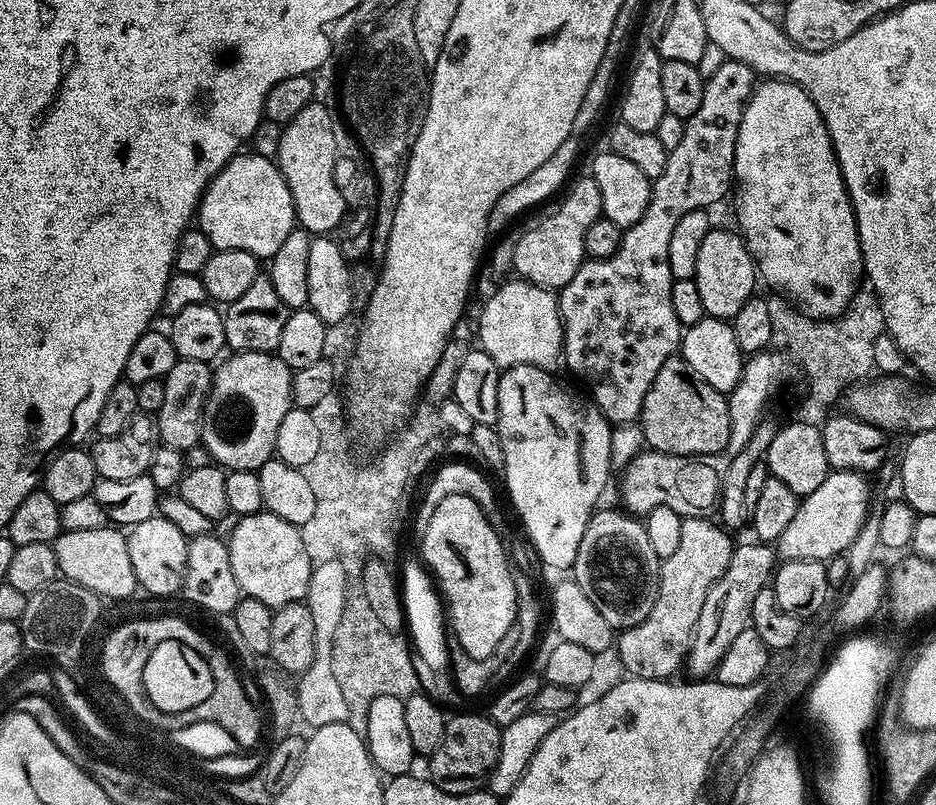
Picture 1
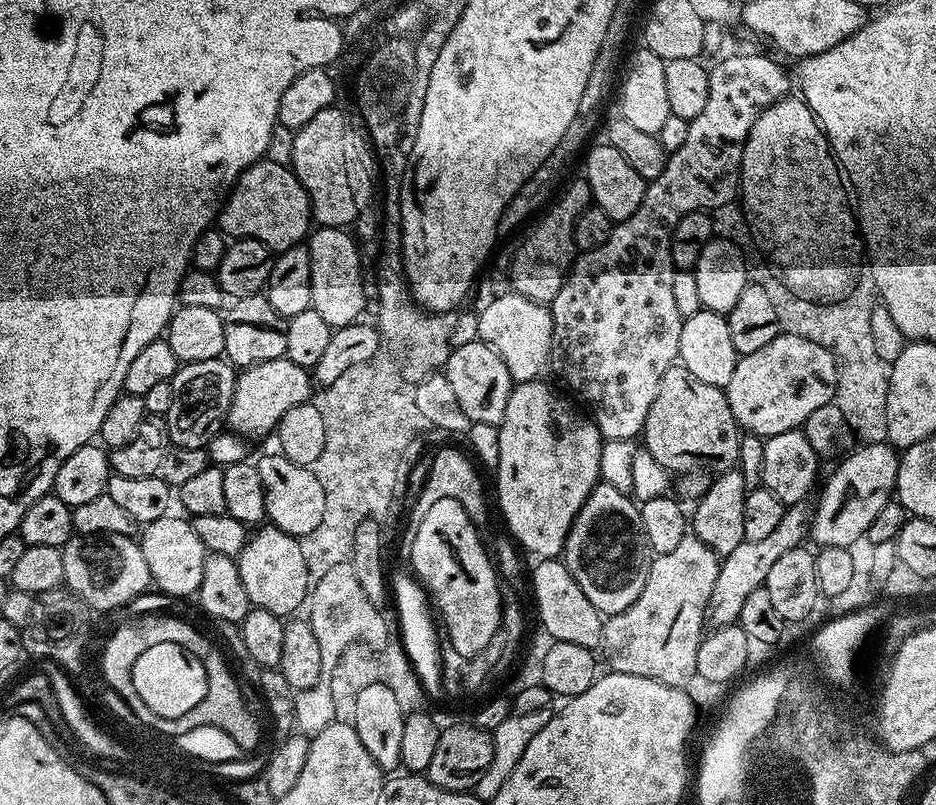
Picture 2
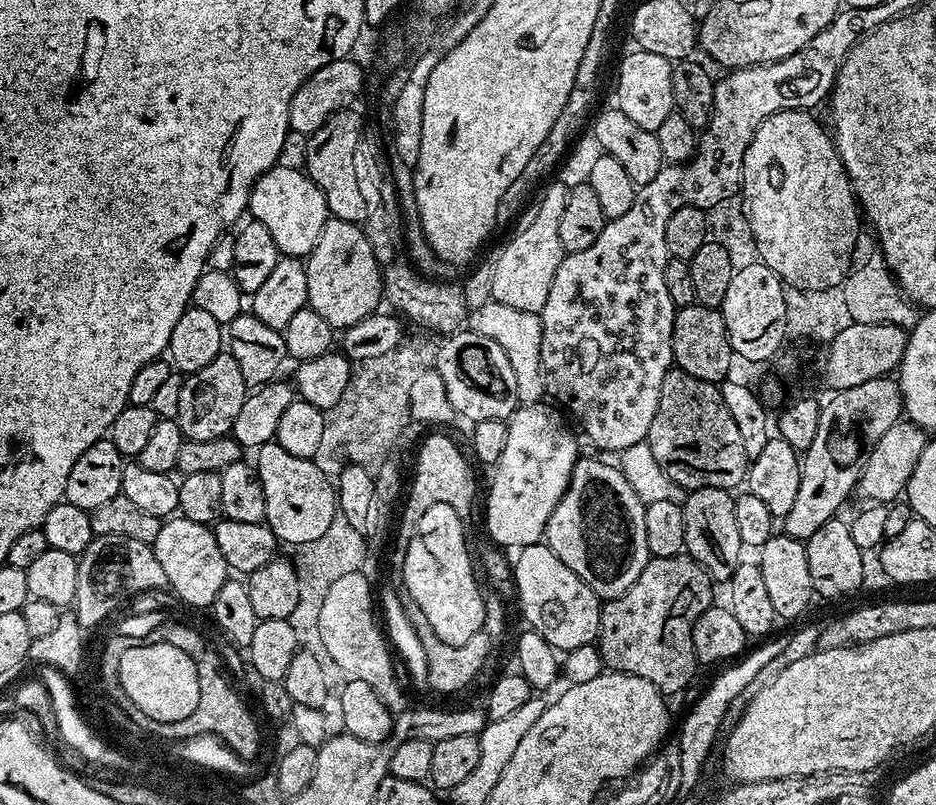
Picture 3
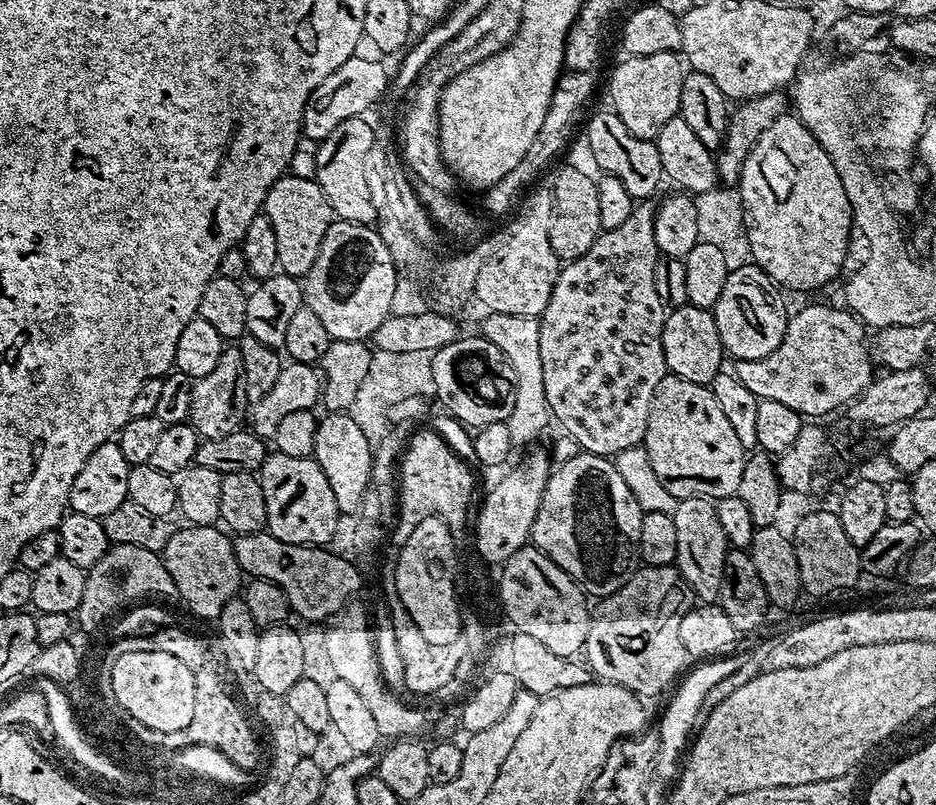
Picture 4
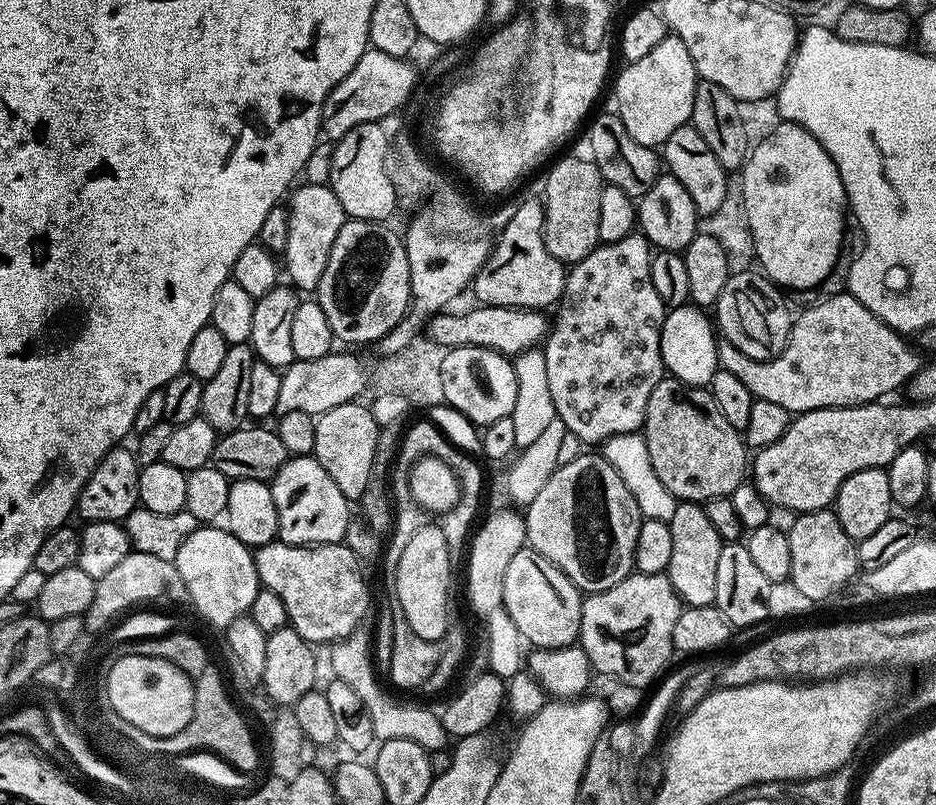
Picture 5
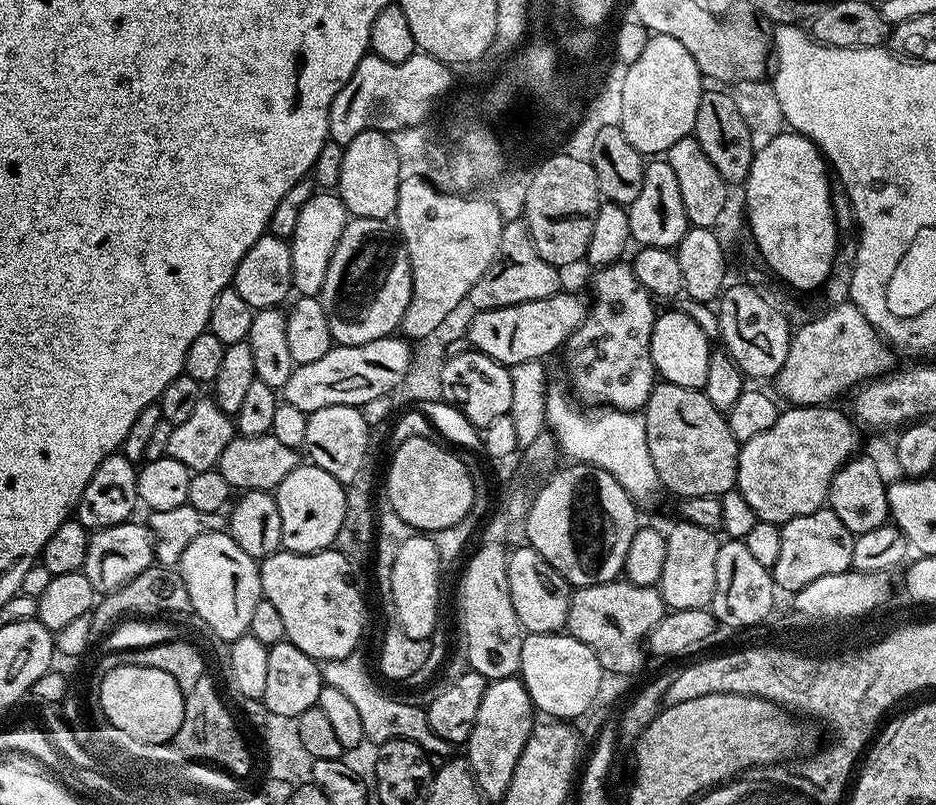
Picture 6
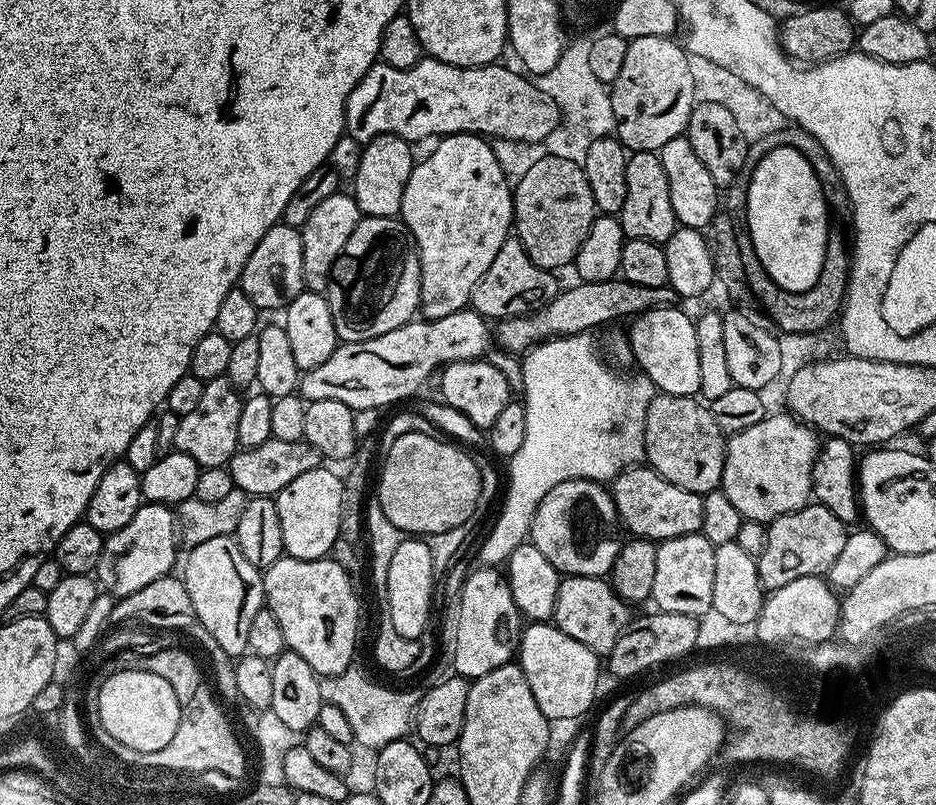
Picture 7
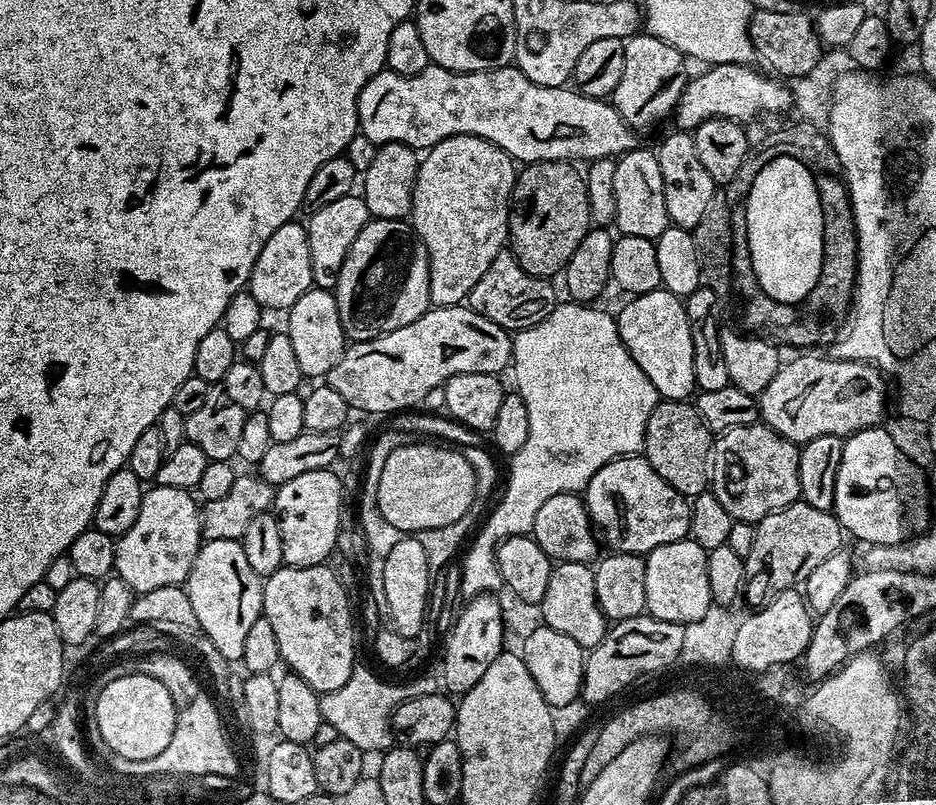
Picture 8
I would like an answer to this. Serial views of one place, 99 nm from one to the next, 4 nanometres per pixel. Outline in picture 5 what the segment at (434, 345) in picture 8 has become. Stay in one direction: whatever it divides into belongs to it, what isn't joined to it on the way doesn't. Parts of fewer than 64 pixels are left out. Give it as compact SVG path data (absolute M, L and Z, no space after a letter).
M333 350L317 360L298 360L295 359L289 368L283 369L280 377L281 388L278 389L278 404L276 412L283 414L286 412L301 412L310 414L314 418L323 415L328 410L333 410L336 406L342 406L343 403L350 403L360 398L370 384L370 368L363 364L356 356L351 356L348 352L339 352Z

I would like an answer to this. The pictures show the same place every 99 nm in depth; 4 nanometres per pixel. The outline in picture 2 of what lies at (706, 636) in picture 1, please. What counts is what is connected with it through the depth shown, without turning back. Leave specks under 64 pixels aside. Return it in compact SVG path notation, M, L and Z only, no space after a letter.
M807 503L787 505L782 514L782 522L778 522L777 528L769 536L759 542L744 539L728 556L721 559L718 582L714 582L714 594L710 594L706 613L711 623L713 620L713 625L723 626L739 621L747 596L764 587L764 579L766 574L770 574L774 562L778 562L778 558L782 558L786 550L794 550L805 543L804 540L810 532L812 513L813 509Z

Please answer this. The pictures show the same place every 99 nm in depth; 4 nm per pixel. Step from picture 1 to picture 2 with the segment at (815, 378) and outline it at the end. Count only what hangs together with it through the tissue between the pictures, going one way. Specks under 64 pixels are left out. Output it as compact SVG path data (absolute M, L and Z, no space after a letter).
M752 259L748 265L748 281L761 286L769 295L778 313L780 332L807 338L810 342L826 346L836 356L839 367L839 382L836 384L836 403L849 417L856 417L866 444L882 444L886 434L886 394L889 392L891 363L881 358L874 347L870 327L871 307L857 298L849 298L840 303L818 304L808 299L798 298L793 291L781 282L780 277L765 259Z

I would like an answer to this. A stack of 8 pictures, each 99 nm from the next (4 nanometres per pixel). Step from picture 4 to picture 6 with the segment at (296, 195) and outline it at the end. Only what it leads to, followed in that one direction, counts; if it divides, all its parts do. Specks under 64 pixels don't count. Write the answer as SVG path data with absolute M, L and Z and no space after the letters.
M332 190L313 191L306 206L302 206L298 214L298 226L294 226L294 234L290 238L292 286L299 295L319 297L323 293L330 258L338 246L338 238L342 238L342 230L347 226L349 219L350 213L346 206Z

